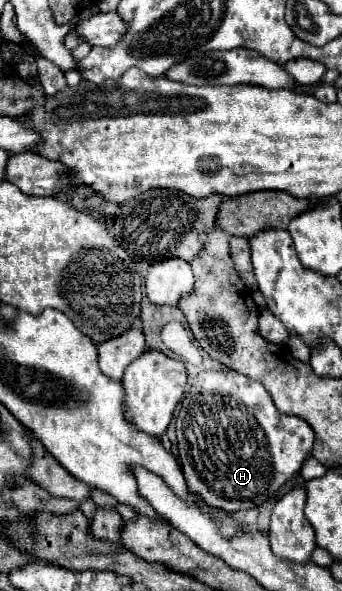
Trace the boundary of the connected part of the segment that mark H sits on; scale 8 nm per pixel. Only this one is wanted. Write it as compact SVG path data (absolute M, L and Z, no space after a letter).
M228 368L222 372L200 372L194 378L178 406L176 436L182 470L190 490L200 494L206 504L224 512L254 508L272 498L286 482L300 474L300 468L314 444L314 430L304 420L280 412L264 386Z

